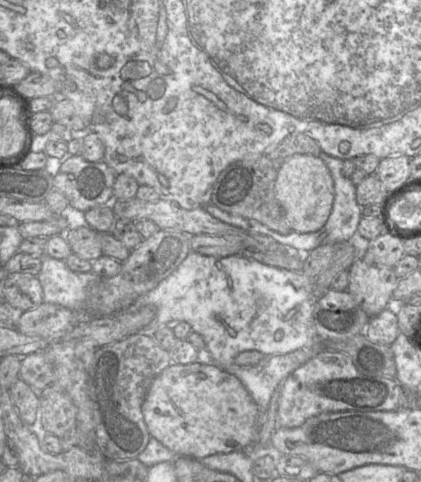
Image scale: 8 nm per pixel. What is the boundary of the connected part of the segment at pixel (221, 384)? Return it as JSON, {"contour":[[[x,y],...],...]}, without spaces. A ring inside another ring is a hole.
{"contour":[[[199,360],[186,365],[171,364],[152,382],[142,404],[142,413],[152,438],[178,456],[201,460],[205,457],[250,449],[256,437],[259,408],[234,375],[216,364]]]}

